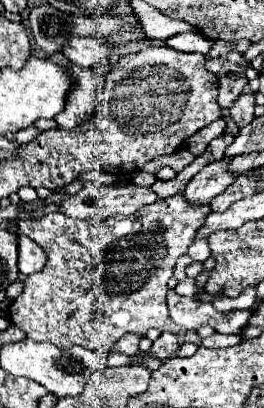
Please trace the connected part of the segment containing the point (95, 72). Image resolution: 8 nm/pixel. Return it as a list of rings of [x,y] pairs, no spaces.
[[[68,65],[72,77],[76,79],[76,87],[70,91],[64,111],[54,117],[60,129],[76,129],[94,117],[98,107],[98,87],[104,87],[102,69],[82,69],[76,65]]]

